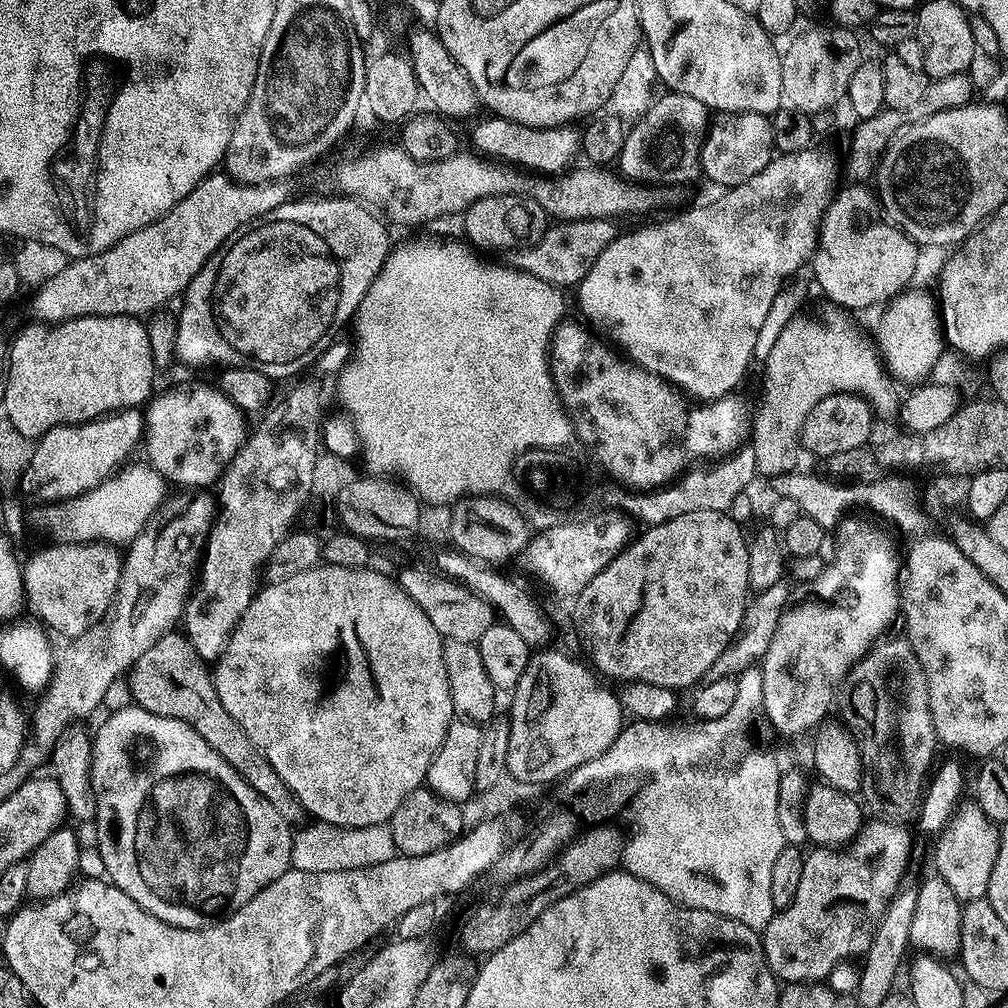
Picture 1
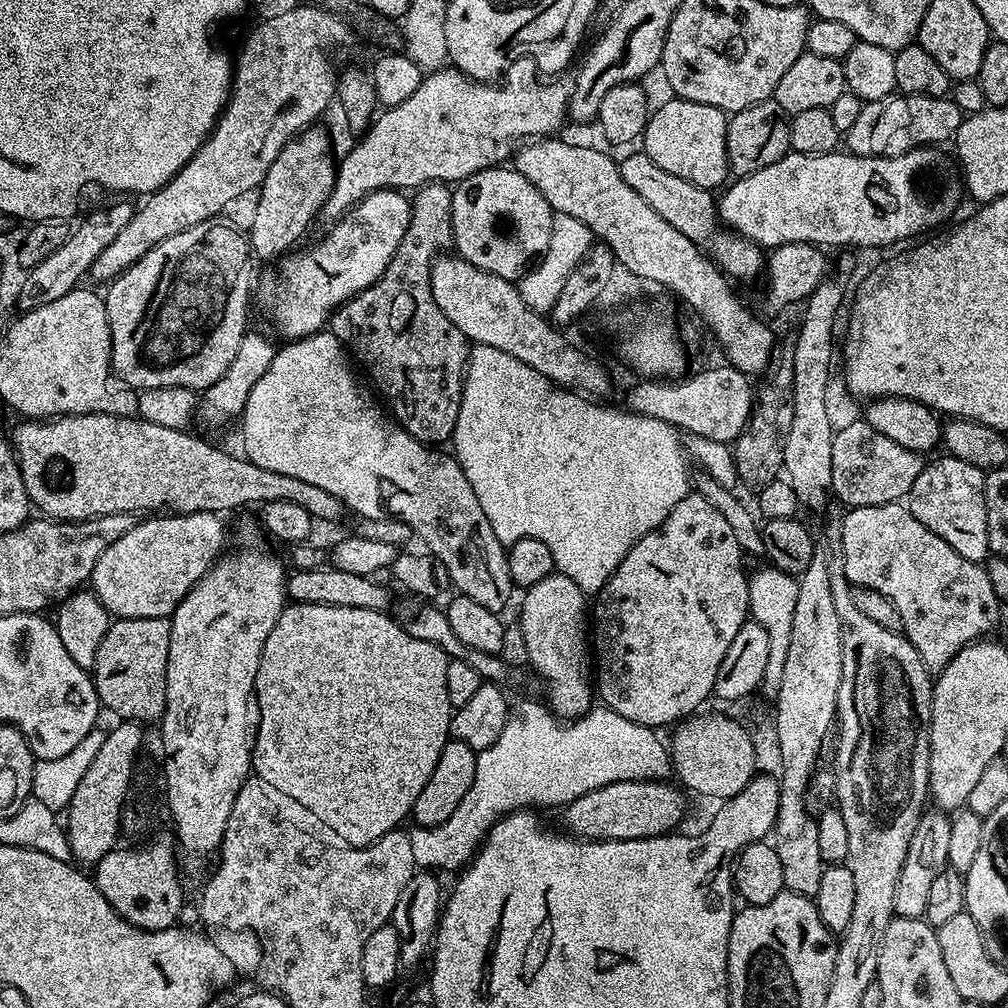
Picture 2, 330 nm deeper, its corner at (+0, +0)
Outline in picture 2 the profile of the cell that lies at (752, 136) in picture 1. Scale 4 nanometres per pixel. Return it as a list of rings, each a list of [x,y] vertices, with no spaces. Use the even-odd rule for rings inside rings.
[[[674,98],[649,115],[642,137],[642,151],[658,162],[666,174],[678,174],[678,178],[686,178],[686,182],[694,182],[694,186],[716,190],[730,176],[726,152],[727,129],[728,116],[722,109]]]

